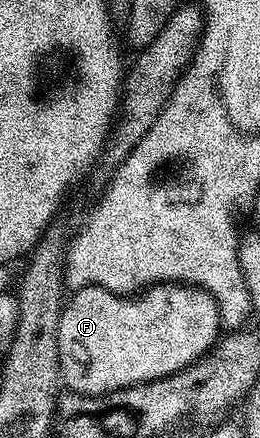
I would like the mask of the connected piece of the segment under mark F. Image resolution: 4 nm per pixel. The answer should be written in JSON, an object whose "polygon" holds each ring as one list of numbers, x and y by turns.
{"polygon":[[160,282,156,286,148,286,145,290,133,295,113,294,99,286,86,286,82,290,73,291,65,299,62,315,59,320,59,368,61,381,67,391,76,394,111,394,113,390,123,390,125,386,139,386,141,382,155,382,157,378,166,378,170,374,186,369,193,362,197,362,203,354,213,347,220,337,220,315,216,300,207,290,198,286,188,286,176,282]]}

